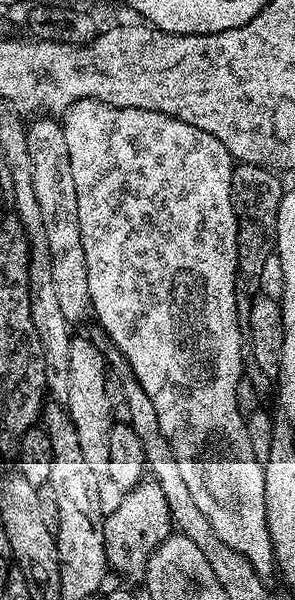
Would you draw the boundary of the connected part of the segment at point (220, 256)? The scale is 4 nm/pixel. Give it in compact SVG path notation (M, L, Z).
M77 99L72 107L63 112L62 126L66 133L66 149L70 149L70 173L74 173L74 189L78 197L78 225L82 229L82 249L86 249L88 302L91 310L94 312L94 315L100 318L97 319L99 326L104 328L105 333L112 338L113 345L126 357L126 361L130 365L130 369L135 373L137 381L140 382L142 389L150 397L150 401L154 403L154 413L158 413L158 425L162 429L164 436L167 437L168 443L172 446L172 451L176 455L176 460L182 472L182 478L186 480L186 489L190 489L190 497L194 497L194 505L198 505L198 509L202 509L202 517L206 517L206 521L210 521L210 525L214 525L214 533L218 533L218 537L222 537L222 541L226 541L226 545L230 545L230 549L234 549L239 555L246 557L246 561L250 561L250 565L254 565L254 569L260 576L268 577L271 571L273 574L277 570L277 565L276 554L272 548L270 529L266 521L264 463L256 458L254 449L250 445L246 419L240 415L237 402L235 401L237 386L242 378L242 319L241 316L240 319L236 316L236 275L238 276L238 268L236 265L236 214L234 213L232 198L230 197L230 177L234 166L232 155L226 149L226 145L222 145L222 141L218 141L218 137L214 137L194 125L186 125L186 121L163 115L157 111L130 109L129 107L111 107L109 103L100 103L97 99Z

